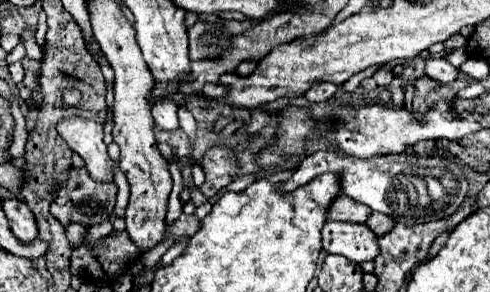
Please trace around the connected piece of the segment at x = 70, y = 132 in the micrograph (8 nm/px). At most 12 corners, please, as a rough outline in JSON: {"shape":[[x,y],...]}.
{"shape":[[82,117],[56,123],[92,179],[112,181],[100,123]]}

